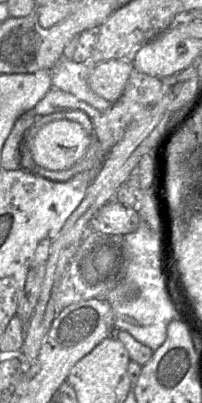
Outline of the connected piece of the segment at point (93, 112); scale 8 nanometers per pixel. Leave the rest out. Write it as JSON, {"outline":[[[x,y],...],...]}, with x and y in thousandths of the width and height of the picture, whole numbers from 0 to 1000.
{"outline":[[[252,216],[163,273],[188,290],[317,273],[396,273],[426,280],[450,295],[465,295],[490,293],[505,280],[436,256],[282,216]]]}

